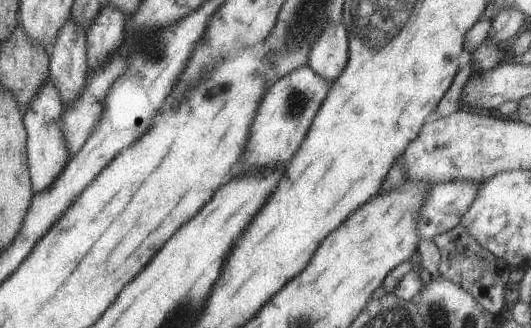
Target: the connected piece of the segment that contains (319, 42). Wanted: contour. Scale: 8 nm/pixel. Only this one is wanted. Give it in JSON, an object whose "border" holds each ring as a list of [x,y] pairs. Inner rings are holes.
{"border":[[[329,23],[309,49],[307,65],[323,81],[335,81],[348,58],[347,31],[341,23]]]}

